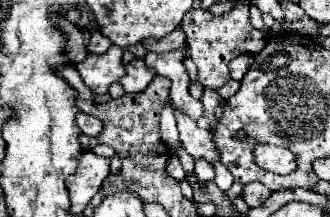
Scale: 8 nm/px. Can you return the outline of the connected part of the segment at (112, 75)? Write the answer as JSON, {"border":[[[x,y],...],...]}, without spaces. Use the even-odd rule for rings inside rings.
{"border":[[[111,46],[105,54],[87,54],[83,62],[75,64],[77,72],[93,94],[105,94],[109,84],[117,82],[125,74],[121,54],[123,48]]]}

